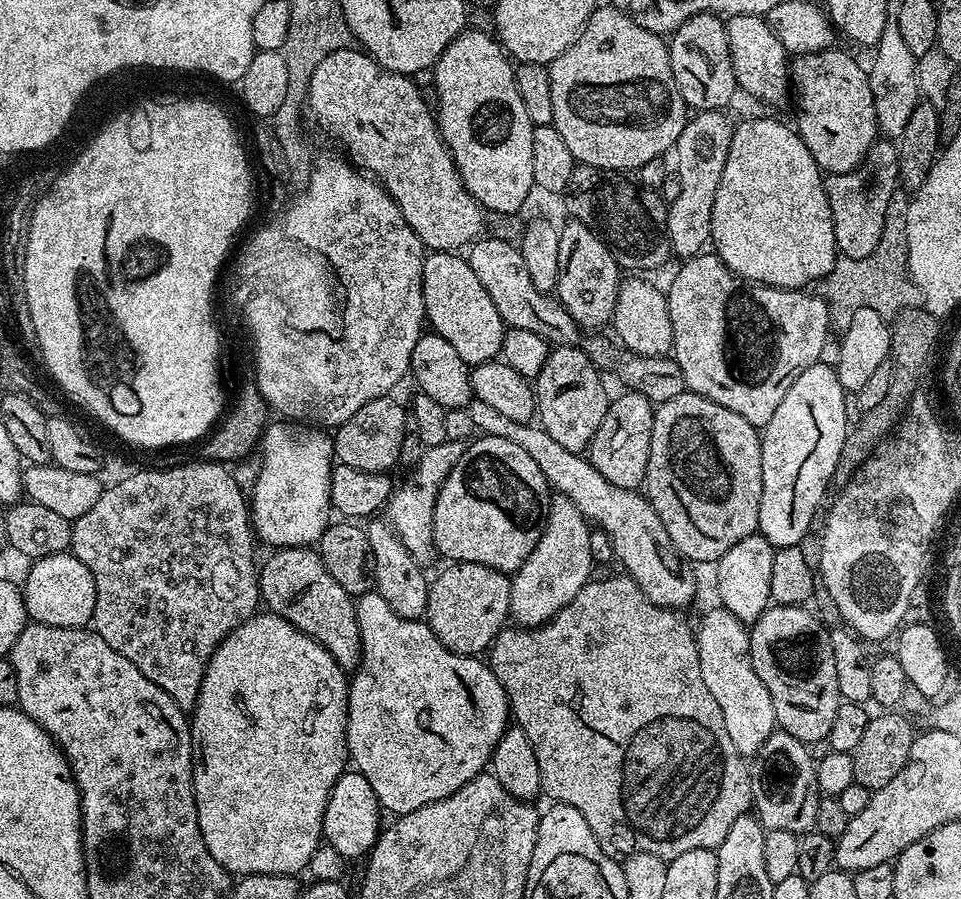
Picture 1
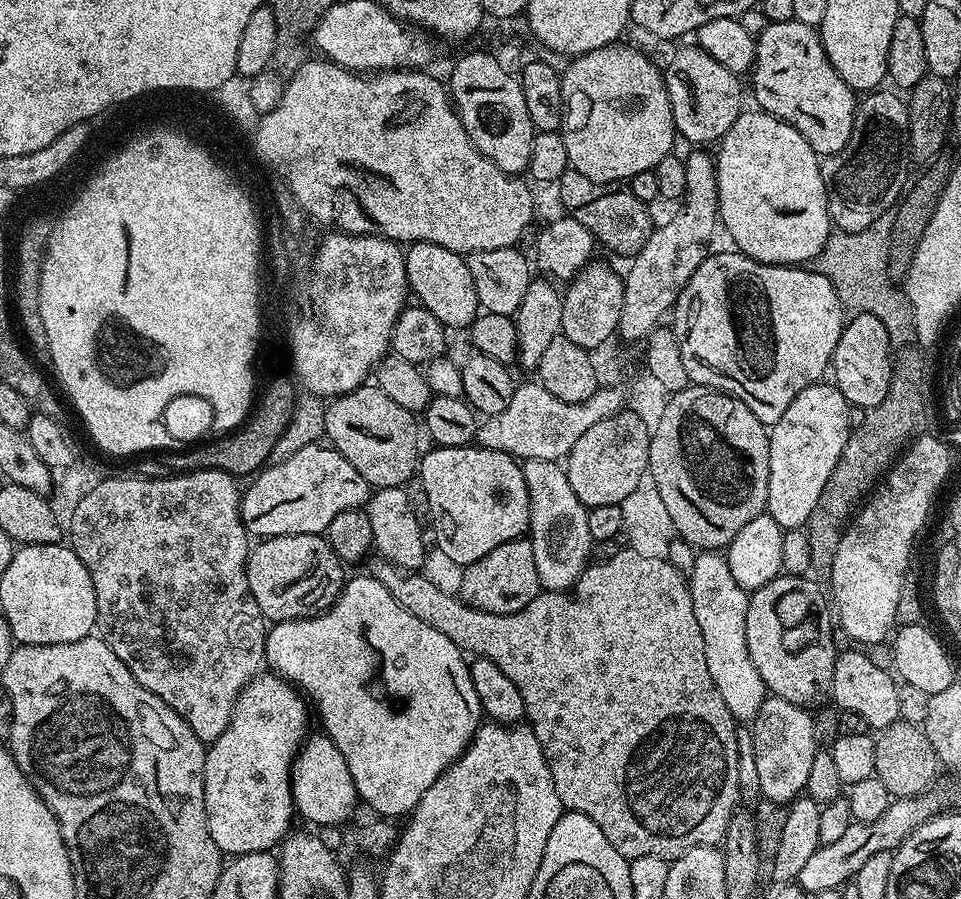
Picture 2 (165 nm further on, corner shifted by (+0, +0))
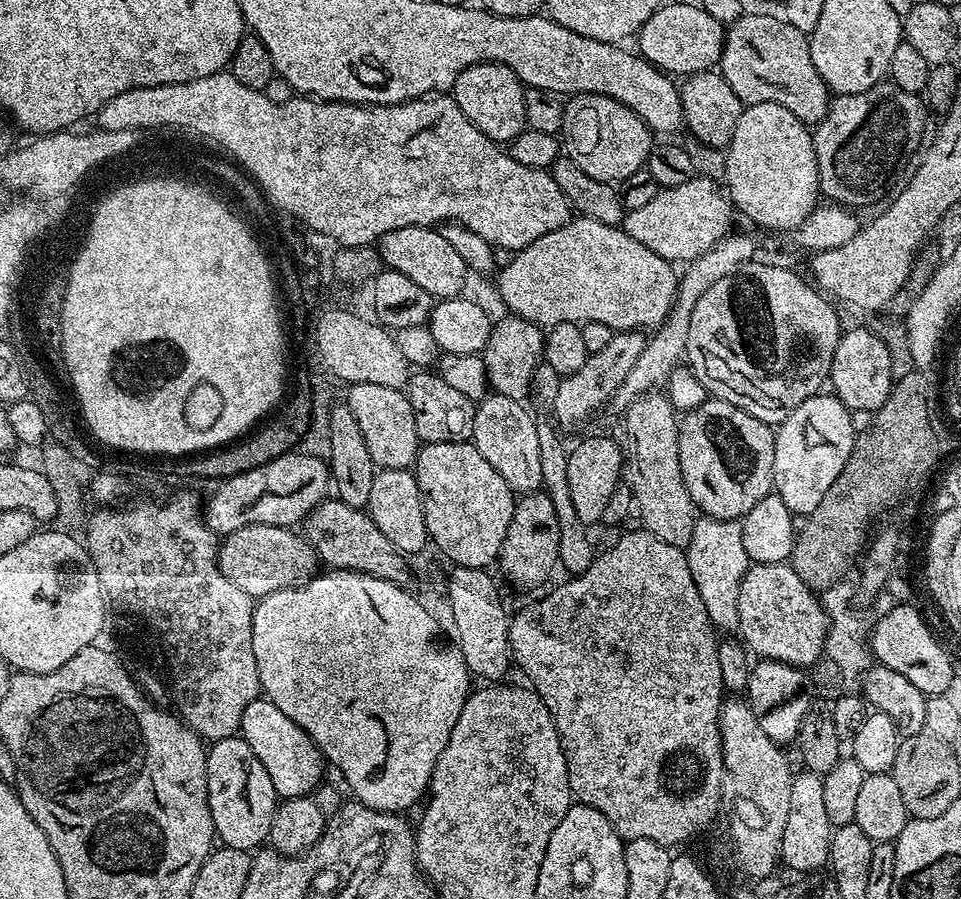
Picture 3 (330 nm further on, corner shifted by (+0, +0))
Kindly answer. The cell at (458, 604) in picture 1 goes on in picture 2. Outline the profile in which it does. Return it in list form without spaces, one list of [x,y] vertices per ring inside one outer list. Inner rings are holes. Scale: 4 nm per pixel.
[[[528,538],[511,540],[478,558],[473,564],[467,565],[460,576],[458,595],[465,604],[478,610],[486,610],[490,614],[514,614],[522,610],[540,595],[540,579],[538,566],[534,566],[534,550],[532,541]]]

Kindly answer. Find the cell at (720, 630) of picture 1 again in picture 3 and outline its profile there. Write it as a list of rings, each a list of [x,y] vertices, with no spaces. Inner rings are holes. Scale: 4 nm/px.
[[[701,515],[686,547],[690,574],[694,578],[694,586],[698,586],[698,594],[702,594],[702,606],[706,606],[706,614],[710,614],[712,627],[724,634],[735,633],[740,627],[738,590],[750,567],[746,546],[742,546],[740,526],[740,520],[719,520],[713,516]]]

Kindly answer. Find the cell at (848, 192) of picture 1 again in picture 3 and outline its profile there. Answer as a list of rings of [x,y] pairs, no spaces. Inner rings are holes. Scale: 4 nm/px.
[[[891,82],[876,84],[870,90],[862,90],[862,94],[836,96],[829,103],[828,112],[823,120],[814,128],[821,197],[825,201],[843,204],[844,207],[853,210],[868,208],[876,203],[879,205],[885,199],[884,191],[887,190],[892,175],[899,170],[900,163],[916,147],[921,147],[920,139],[924,136],[924,112],[926,113],[925,101],[917,93],[902,90]]]

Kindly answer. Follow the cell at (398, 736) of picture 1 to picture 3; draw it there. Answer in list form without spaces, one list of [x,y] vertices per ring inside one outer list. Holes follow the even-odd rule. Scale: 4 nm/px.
[[[328,570],[317,574],[307,584],[299,588],[278,590],[269,596],[259,597],[252,610],[252,641],[254,642],[254,662],[258,662],[258,678],[263,695],[290,718],[290,722],[298,725],[320,748],[325,761],[332,764],[344,775],[348,783],[347,791],[353,792],[359,803],[370,806],[379,812],[404,814],[411,804],[419,805],[422,797],[429,791],[434,766],[438,758],[442,758],[442,750],[446,750],[446,742],[450,742],[450,733],[454,730],[454,722],[458,722],[458,714],[462,714],[462,706],[468,701],[470,691],[470,673],[462,658],[459,647],[451,639],[440,633],[440,624],[420,605],[416,596],[411,596],[407,587],[386,582],[382,578],[374,578],[361,572],[341,572]]]

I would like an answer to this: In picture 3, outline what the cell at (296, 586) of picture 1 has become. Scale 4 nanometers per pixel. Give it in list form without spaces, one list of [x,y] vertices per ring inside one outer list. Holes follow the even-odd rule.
[[[255,524],[242,526],[219,541],[220,569],[238,590],[246,590],[253,598],[269,596],[278,590],[299,588],[317,575],[320,558],[310,542],[291,527]]]

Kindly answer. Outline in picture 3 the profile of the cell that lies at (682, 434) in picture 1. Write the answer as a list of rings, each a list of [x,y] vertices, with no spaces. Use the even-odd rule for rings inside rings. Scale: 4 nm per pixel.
[[[710,398],[694,410],[683,413],[678,434],[678,462],[682,470],[682,479],[689,491],[695,507],[705,516],[719,520],[740,520],[762,498],[773,491],[772,471],[774,470],[774,446],[776,433],[773,425],[754,418],[746,410],[734,406],[725,400]]]

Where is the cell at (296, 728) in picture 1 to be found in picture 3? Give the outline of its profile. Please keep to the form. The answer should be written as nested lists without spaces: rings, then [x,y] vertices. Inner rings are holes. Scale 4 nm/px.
[[[239,735],[217,740],[207,749],[206,778],[210,818],[221,845],[251,853],[267,841],[278,797],[266,766],[254,758],[254,750]]]

